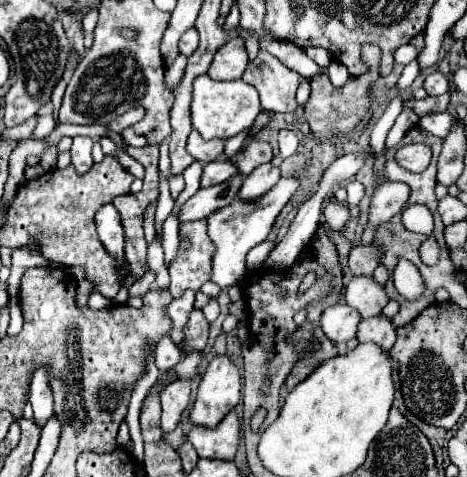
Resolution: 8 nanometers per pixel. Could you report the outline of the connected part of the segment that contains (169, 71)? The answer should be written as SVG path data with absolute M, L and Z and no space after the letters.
M178 56L168 68L166 68L166 74L164 74L164 86L172 92L172 88L176 88L176 82L180 82L180 78L184 76L184 66L186 66L186 58Z

